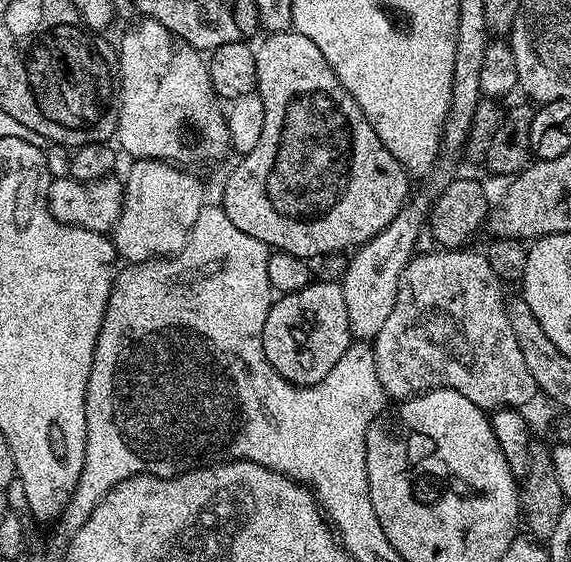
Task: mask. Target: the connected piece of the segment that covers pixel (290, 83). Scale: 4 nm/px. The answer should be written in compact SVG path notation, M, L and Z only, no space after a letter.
M294 31L267 33L264 38L264 41L255 49L257 59L255 84L261 103L265 103L265 128L261 131L261 140L258 141L257 147L253 147L253 151L242 154L238 158L239 166L228 175L227 182L223 185L221 208L225 211L225 215L229 215L233 227L237 227L237 231L245 231L245 235L253 235L253 239L265 243L272 250L280 253L297 255L304 259L312 259L311 257L322 259L334 254L338 250L335 249L338 245L351 245L350 247L363 245L369 239L376 237L382 229L389 227L389 223L407 204L409 174L401 163L397 163L397 159L393 159L393 155L389 155L385 143L381 143L381 139L377 139L377 131L373 131L373 127L367 116L361 111L361 107L357 107L357 103L347 94L343 84L335 78L333 67L329 67L325 55L321 55L321 47L317 47L317 43L313 43L313 39L305 39L305 35Z

